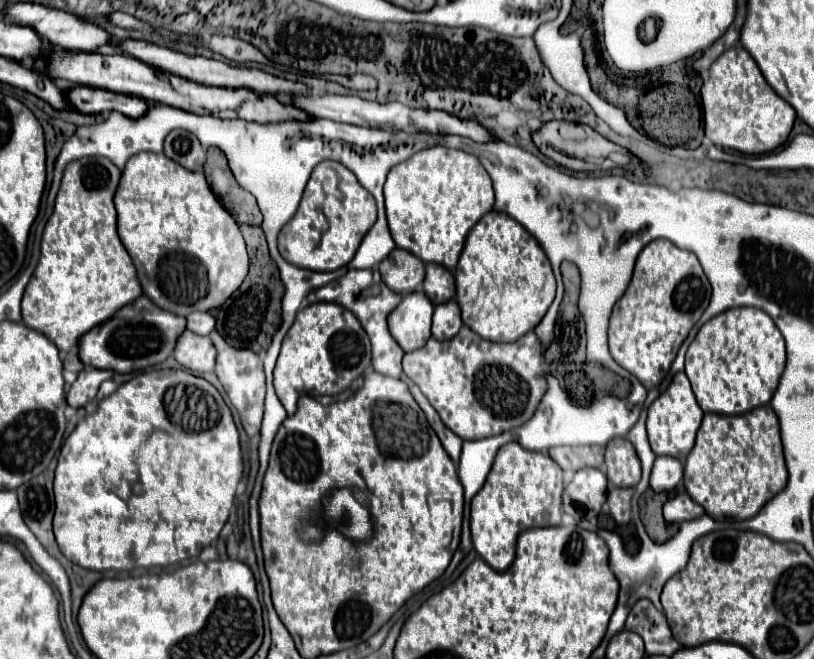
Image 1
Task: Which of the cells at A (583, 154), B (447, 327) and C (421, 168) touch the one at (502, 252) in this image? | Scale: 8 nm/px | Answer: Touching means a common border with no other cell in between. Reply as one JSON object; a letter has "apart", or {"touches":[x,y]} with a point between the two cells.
{"A":"apart","B":{"touches":[459,310]},"C":{"touches":[465,239]}}

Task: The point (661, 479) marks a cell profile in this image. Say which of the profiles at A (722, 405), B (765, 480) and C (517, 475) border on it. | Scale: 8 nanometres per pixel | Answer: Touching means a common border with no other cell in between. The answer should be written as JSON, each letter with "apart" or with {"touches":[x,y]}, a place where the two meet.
{"A":"apart","B":{"touches":[683,470]},"C":"apart"}

